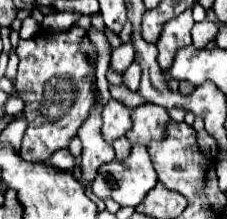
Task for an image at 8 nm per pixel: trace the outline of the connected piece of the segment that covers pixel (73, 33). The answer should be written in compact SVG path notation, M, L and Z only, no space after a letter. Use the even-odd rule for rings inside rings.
M72 27L62 33L42 31L32 39L18 43L18 77L16 89L24 99L24 117L28 121L28 129L22 139L20 155L30 161L46 161L52 153L60 149L68 149L72 137L76 137L80 125L90 115L94 105L94 69L86 59L86 53L80 49L80 41L86 35L86 29ZM46 51L46 53L44 53ZM56 51L56 65L54 65ZM46 55L46 61L44 61Z

